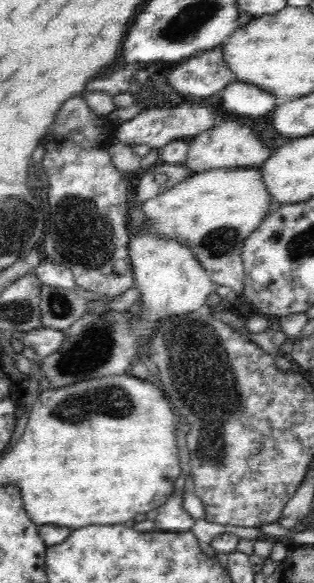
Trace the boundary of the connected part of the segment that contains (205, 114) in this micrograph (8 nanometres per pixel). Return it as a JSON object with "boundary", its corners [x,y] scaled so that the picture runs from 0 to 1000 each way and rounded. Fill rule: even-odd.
{"boundary":[[[592,173],[557,182],[510,182],[459,187],[427,202],[376,214],[366,238],[395,249],[471,249],[471,252],[510,256],[548,240],[583,235],[621,235],[634,228],[682,218],[697,208],[697,192],[688,184],[656,184],[656,178],[631,173]]]}

